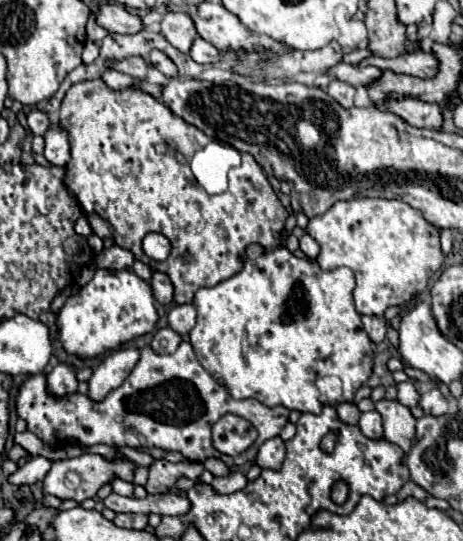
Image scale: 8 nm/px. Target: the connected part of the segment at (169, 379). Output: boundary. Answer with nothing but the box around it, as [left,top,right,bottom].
[17,342,289,468]

